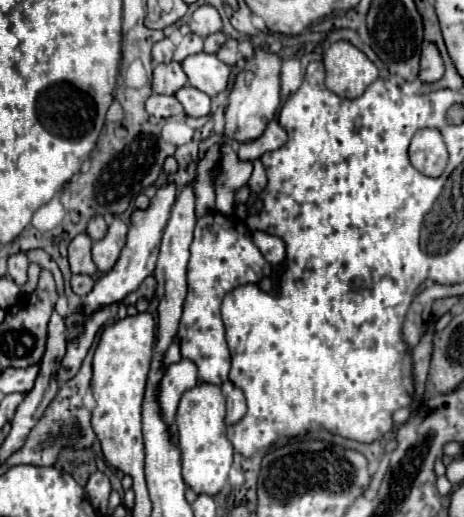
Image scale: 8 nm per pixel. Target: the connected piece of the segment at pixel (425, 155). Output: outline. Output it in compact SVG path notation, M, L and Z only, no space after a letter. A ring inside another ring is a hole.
M429 128L420 129L410 143L410 161L420 173L428 177L442 175L448 163L448 151L440 131Z

